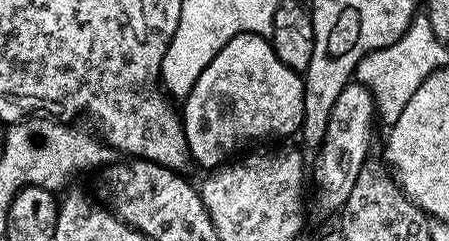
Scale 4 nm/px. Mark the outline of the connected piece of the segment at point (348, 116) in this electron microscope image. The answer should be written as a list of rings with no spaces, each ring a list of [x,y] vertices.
[[[360,83],[346,85],[339,99],[335,99],[325,139],[319,146],[321,154],[317,157],[317,185],[321,188],[323,204],[341,207],[351,195],[351,187],[357,182],[359,167],[366,164],[365,156],[369,153],[369,145],[364,137],[368,135],[372,121],[375,121],[375,106],[369,90]]]

